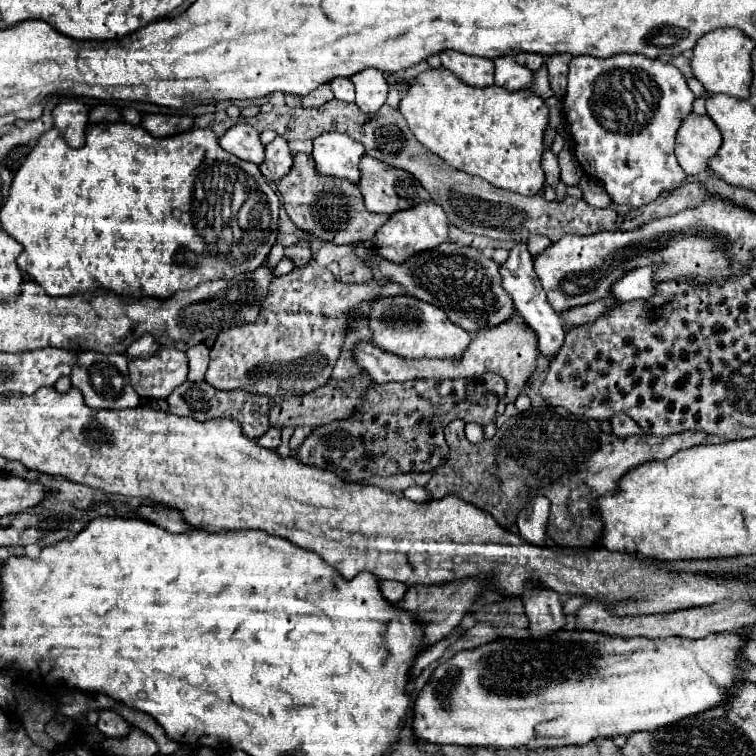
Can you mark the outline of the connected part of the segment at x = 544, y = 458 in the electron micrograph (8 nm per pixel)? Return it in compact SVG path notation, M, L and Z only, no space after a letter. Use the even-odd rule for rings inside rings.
M539 406L521 412L519 416L507 420L497 434L479 444L471 444L465 438L465 422L453 420L447 424L445 440L449 446L449 460L433 470L433 478L425 486L429 492L429 500L439 500L445 496L457 496L475 504L477 508L487 510L501 526L511 528L519 510L535 496L545 496L551 502L549 514L549 538L561 546L567 554L583 554L591 552L601 544L603 538L603 520L597 512L581 516L579 522L569 518L569 494L571 494L571 478L579 472L587 472L585 478L591 498L597 500L607 492L613 492L619 480L635 466L641 466L649 460L667 460L675 452L701 444L703 432L683 432L671 436L629 436L617 438L615 434L605 434L597 420L579 418L563 408L555 406ZM497 468L501 468L501 476L519 474L527 486L523 486L521 496L509 498L501 490L501 476L497 476Z

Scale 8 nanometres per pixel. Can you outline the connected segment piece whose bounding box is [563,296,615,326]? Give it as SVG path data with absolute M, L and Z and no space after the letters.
M611 296L603 298L603 300L597 300L593 304L587 304L587 306L579 306L579 308L573 308L573 310L567 310L563 314L563 318L567 320L569 326L581 326L581 324L589 324L589 322L595 322L595 318L599 318L605 308L613 306L615 300Z

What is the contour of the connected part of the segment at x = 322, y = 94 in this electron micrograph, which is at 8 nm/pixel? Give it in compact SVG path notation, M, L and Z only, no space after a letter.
M329 84L317 86L315 90L311 90L311 94L307 96L285 96L287 106L305 106L305 108L317 108L321 104L325 104L329 98L333 98L333 92L329 88Z

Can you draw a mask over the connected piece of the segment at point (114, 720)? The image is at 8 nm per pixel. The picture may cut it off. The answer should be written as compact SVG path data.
M99 710L99 720L97 720L97 728L105 734L105 736L115 736L121 738L129 732L129 724L113 710Z

